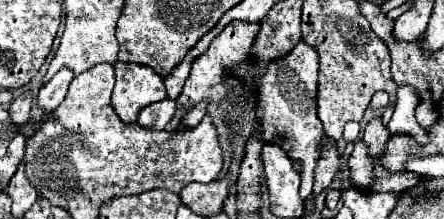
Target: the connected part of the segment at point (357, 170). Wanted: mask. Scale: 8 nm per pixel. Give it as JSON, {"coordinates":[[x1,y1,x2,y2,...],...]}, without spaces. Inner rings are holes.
{"coordinates":[[355,140,355,146,349,158,349,166,351,166,353,186,365,188,373,182,373,164,367,160,367,150,361,140]]}

